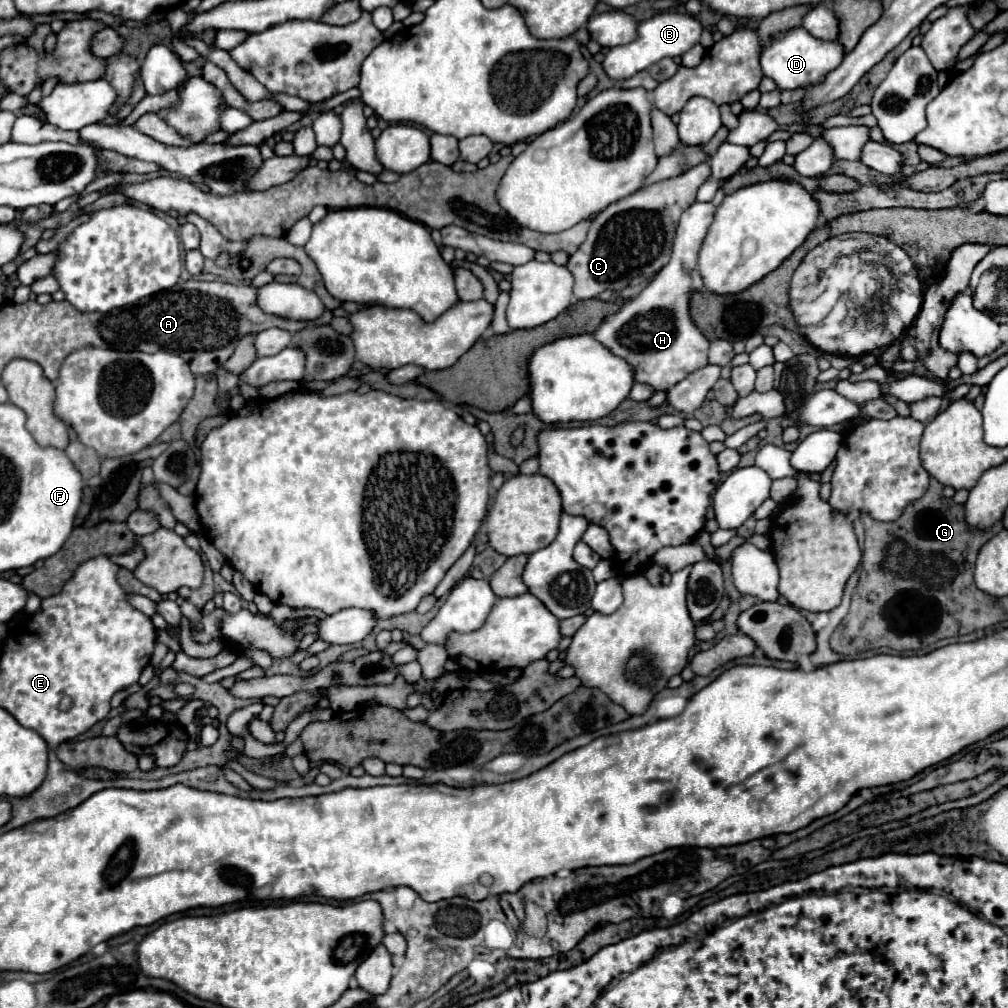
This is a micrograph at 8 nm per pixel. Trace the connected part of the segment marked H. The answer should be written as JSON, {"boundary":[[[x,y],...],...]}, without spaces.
{"boundary":[[[694,202],[680,218],[670,262],[656,274],[648,288],[644,288],[636,298],[628,300],[622,310],[606,318],[594,334],[596,340],[634,366],[636,382],[650,384],[656,390],[670,390],[670,386],[708,364],[708,340],[694,326],[688,304],[692,292],[690,270],[696,268],[698,250],[712,216],[712,202]]]}

